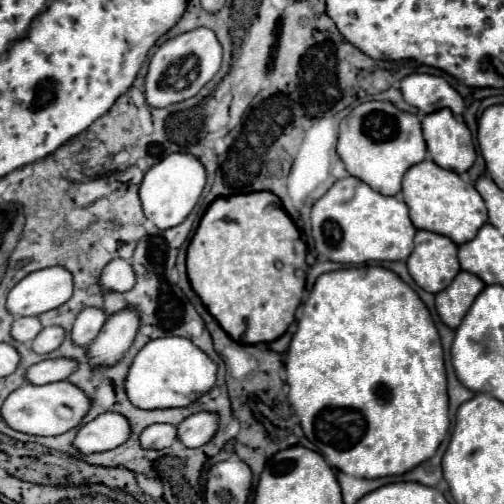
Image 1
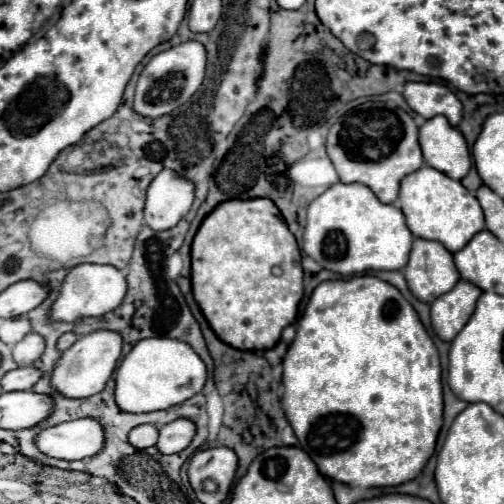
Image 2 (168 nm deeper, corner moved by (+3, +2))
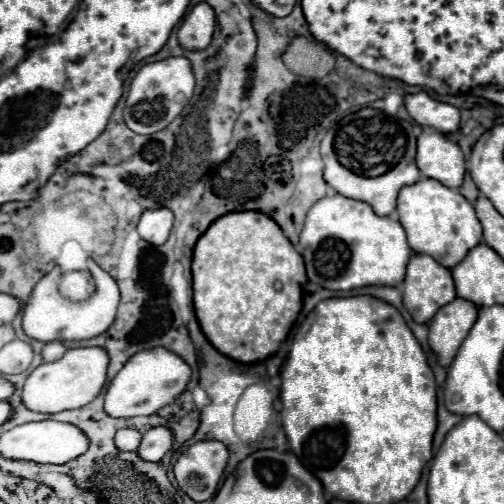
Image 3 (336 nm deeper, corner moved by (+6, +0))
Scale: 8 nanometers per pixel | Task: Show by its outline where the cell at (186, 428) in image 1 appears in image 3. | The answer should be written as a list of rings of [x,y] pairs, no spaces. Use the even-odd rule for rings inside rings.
[[[154,427],[142,435],[136,453],[144,461],[160,461],[172,447],[172,431],[168,427]]]

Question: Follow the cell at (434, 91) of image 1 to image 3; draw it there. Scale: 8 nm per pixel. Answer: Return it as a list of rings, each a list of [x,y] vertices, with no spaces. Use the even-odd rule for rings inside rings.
[[[424,91],[406,95],[406,111],[418,125],[434,127],[444,135],[456,133],[460,129],[460,111],[448,103],[428,97]]]

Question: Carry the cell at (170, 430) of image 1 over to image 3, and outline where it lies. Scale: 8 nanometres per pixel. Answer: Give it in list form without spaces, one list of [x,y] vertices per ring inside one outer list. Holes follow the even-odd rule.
[[[120,429],[114,437],[114,443],[120,451],[136,451],[136,447],[140,445],[140,439],[142,435],[136,431],[136,429]]]

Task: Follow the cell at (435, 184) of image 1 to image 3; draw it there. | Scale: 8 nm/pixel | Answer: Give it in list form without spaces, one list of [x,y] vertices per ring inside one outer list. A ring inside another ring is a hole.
[[[420,179],[414,185],[406,185],[398,195],[398,219],[408,235],[408,245],[414,253],[432,255],[442,267],[456,267],[466,253],[482,241],[482,225],[474,207],[460,195],[458,189],[444,187],[434,179]]]

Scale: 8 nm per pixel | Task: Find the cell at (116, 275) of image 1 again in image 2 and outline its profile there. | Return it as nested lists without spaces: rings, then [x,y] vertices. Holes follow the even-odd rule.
[[[83,263],[79,267],[73,267],[69,271],[69,275],[65,277],[59,299],[55,301],[55,305],[51,309],[51,319],[73,323],[73,321],[77,321],[81,317],[89,317],[89,315],[91,317],[101,317],[103,313],[119,307],[125,293],[127,293],[127,281],[117,267]]]

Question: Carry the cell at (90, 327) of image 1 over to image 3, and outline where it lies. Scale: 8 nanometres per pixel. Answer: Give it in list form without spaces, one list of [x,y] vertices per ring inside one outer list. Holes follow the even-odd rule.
[[[52,341],[52,343],[46,343],[44,349],[42,349],[42,361],[44,363],[50,363],[50,361],[56,361],[60,359],[62,355],[66,353],[66,347],[60,343],[60,341]]]

